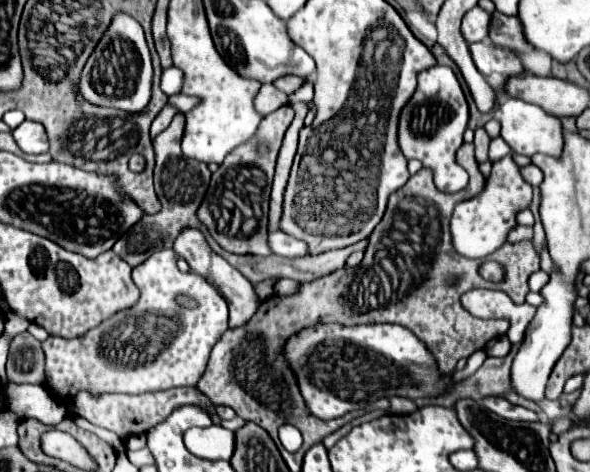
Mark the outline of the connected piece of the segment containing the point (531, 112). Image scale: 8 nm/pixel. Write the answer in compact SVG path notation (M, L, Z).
M507 97L499 105L495 119L501 123L501 137L511 147L513 153L527 155L527 157L531 157L535 153L545 153L545 155L553 155L553 157L561 155L561 149L563 149L561 121L557 117L553 117L551 113L547 113L545 109L541 109L533 103L525 103L523 99Z

